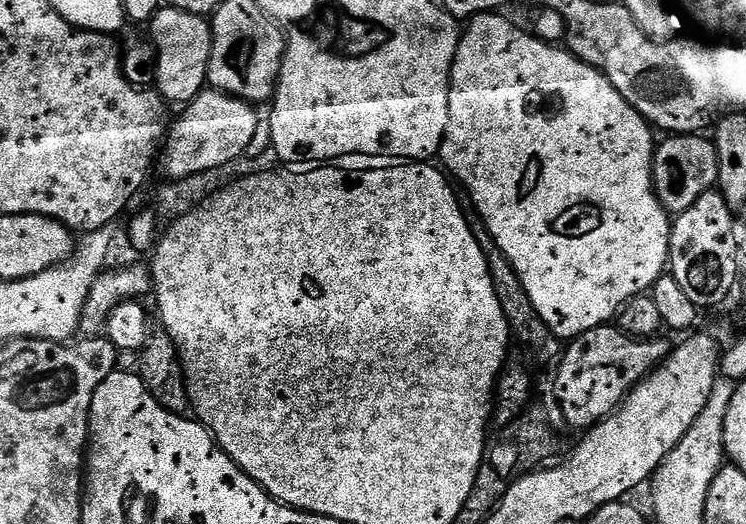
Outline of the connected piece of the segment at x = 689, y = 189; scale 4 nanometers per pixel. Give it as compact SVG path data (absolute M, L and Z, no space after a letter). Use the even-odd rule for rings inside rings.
M679 134L667 137L661 145L657 145L653 155L652 180L656 190L656 196L663 205L665 211L670 214L680 215L701 197L702 193L711 191L717 185L718 158L716 145L711 139L704 136Z

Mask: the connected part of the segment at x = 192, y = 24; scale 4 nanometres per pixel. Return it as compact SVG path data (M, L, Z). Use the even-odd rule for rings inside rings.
M164 6L152 17L150 27L152 27L150 44L156 54L155 91L159 92L169 105L187 106L205 91L208 84L212 25L198 14Z

